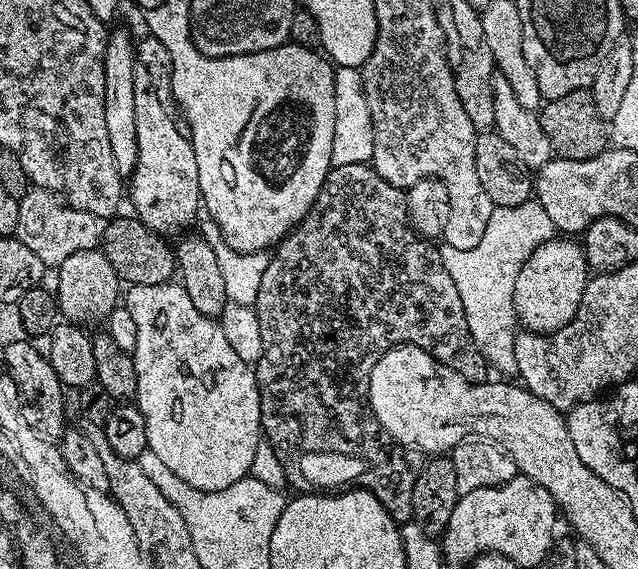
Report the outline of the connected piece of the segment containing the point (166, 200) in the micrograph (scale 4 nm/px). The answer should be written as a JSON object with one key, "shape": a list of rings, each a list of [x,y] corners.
{"shape":[[[140,65],[134,66],[133,77],[135,79],[135,137],[139,139],[139,155],[135,161],[135,169],[133,174],[127,179],[127,199],[133,202],[132,214],[145,223],[152,231],[156,231],[162,237],[169,237],[172,231],[176,233],[184,232],[195,220],[198,218],[197,207],[199,211],[199,204],[201,203],[201,190],[199,189],[199,164],[195,162],[195,149],[193,148],[190,136],[184,130],[177,128],[177,123],[172,118],[174,117],[170,111],[163,109],[163,105],[159,105],[159,96],[155,94],[155,85],[151,85],[151,76],[147,74],[147,69],[143,69]]]}

